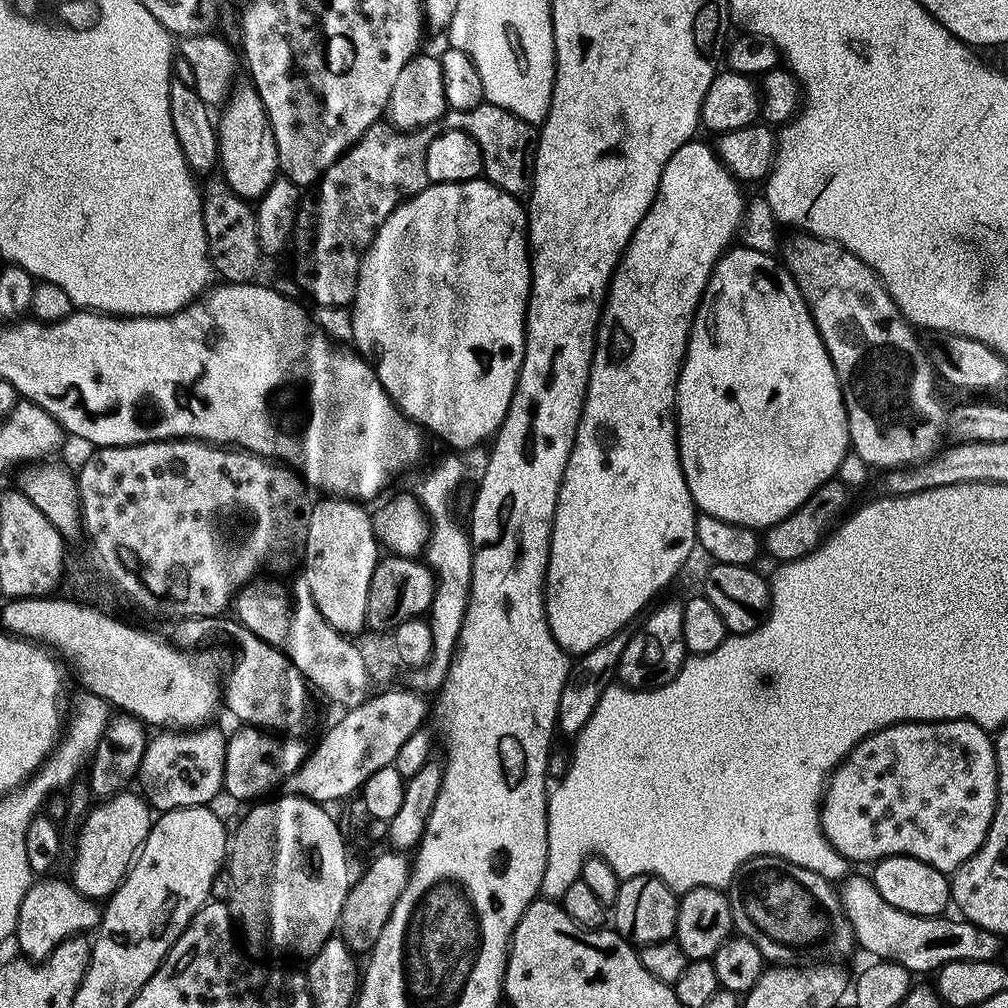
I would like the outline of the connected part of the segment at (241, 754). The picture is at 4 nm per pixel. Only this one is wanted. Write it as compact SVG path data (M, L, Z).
M240 726L233 736L231 733L227 737L223 791L229 792L236 800L255 801L268 794L263 792L270 791L275 784L283 785L287 777L298 770L310 751L309 745L304 745L298 739L300 738L277 738L268 730Z

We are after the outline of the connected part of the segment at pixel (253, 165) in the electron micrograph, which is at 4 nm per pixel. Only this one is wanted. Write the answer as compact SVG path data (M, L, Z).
M237 83L233 87L219 109L215 126L216 141L220 147L218 168L219 171L224 171L224 183L229 184L245 200L255 201L277 179L280 163L276 157L268 115L262 106L262 98L252 83Z

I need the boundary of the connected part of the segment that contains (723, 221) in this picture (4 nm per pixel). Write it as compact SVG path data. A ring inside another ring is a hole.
M693 138L683 144L678 150L674 150L674 154L670 158L670 162L666 162L666 166L662 170L662 178L658 182L658 190L656 191L656 197L652 205L648 207L648 212L642 218L642 222L636 228L636 232L632 236L632 240L628 243L628 248L624 252L623 256L620 257L620 264L616 267L616 273L613 274L612 279L608 286L608 298L604 301L604 311L600 318L600 327L596 334L596 349L592 352L592 365L590 366L590 374L588 375L588 393L584 396L584 409L580 415L580 421L578 422L578 430L576 431L576 437L574 438L574 446L572 447L572 453L568 459L568 465L564 471L564 477L560 483L560 493L558 494L558 502L556 503L556 513L552 519L552 537L550 538L550 550L548 551L548 569L546 570L546 578L544 579L544 609L546 610L546 618L548 619L548 625L550 630L554 634L554 638L558 642L558 646L564 649L569 654L579 654L582 652L589 652L594 650L594 646L606 643L615 632L620 628L627 628L633 622L632 619L675 578L680 572L680 567L688 560L688 555L693 551L697 551L698 545L696 543L696 518L698 515L698 509L692 500L690 490L686 486L686 478L684 477L684 471L680 465L680 445L676 439L676 387L678 386L678 378L680 377L680 371L684 365L684 356L688 353L688 339L692 336L692 322L696 319L696 312L700 308L700 299L704 297L704 291L708 285L708 280L712 277L713 270L716 269L716 264L720 261L720 257L728 251L729 248L733 247L735 238L738 236L738 229L741 227L742 217L745 211L746 196L740 193L741 185L738 183L735 176L731 176L727 168L725 168L720 157L716 155L713 145L711 143L703 144L700 138Z

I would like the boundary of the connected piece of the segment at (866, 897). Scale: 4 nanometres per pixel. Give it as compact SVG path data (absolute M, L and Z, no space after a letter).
M849 875L839 885L840 905L844 907L846 918L852 926L857 947L872 954L875 959L893 961L913 974L919 972L933 973L939 971L942 965L948 965L952 961L990 961L996 960L998 953L1002 950L1003 939L992 931L985 928L977 928L976 925L962 918L946 918L947 915L922 916L906 914L892 906L886 898L882 897L874 886L872 880L867 876Z

